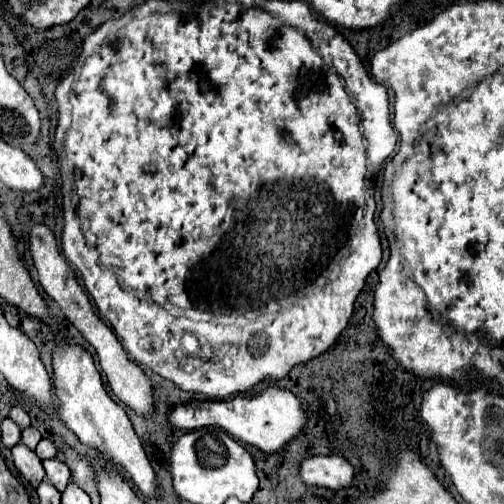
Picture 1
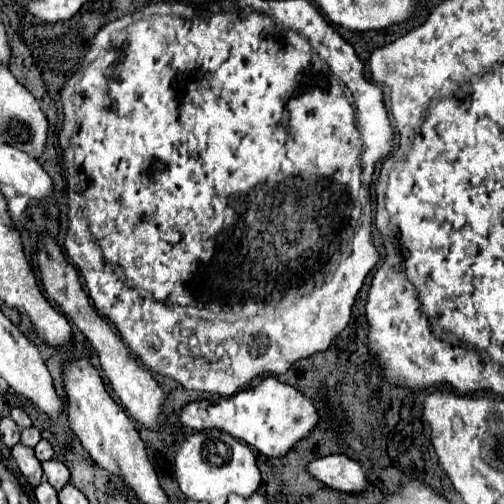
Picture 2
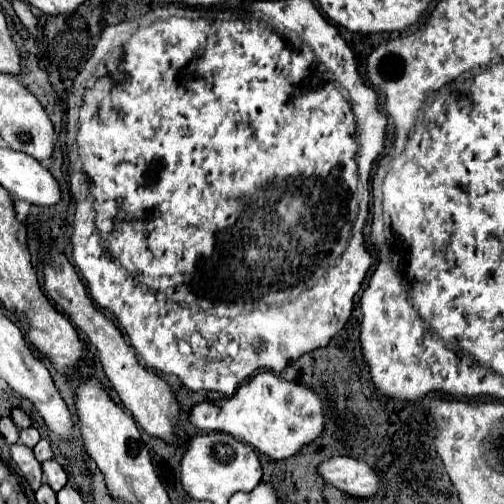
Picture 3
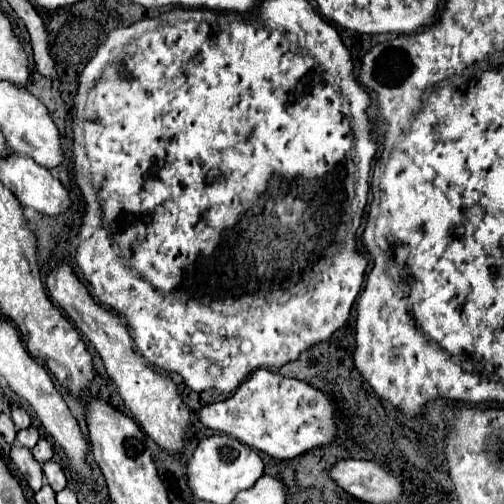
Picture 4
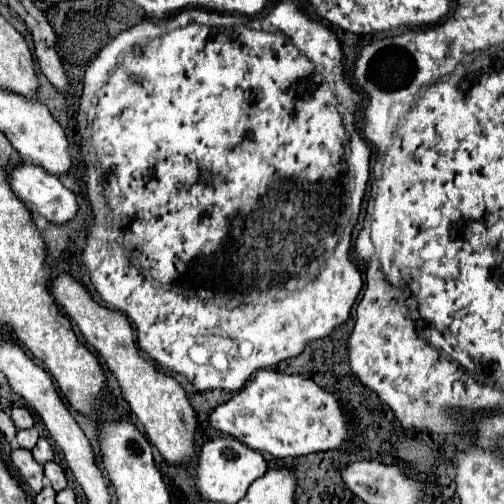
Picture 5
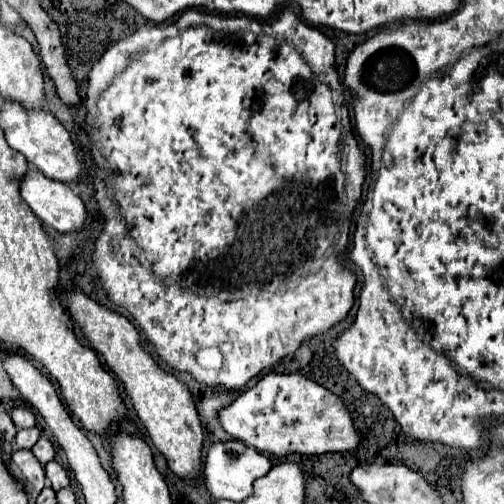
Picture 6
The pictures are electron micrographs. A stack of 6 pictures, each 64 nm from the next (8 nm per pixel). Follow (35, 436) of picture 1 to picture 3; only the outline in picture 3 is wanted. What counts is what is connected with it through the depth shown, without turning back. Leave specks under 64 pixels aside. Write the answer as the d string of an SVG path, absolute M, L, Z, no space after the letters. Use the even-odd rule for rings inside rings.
M24 428L24 430L20 430L20 444L24 444L24 446L28 446L28 448L34 448L36 444L38 444L38 440L40 440L40 434L38 434L38 430L36 428Z

